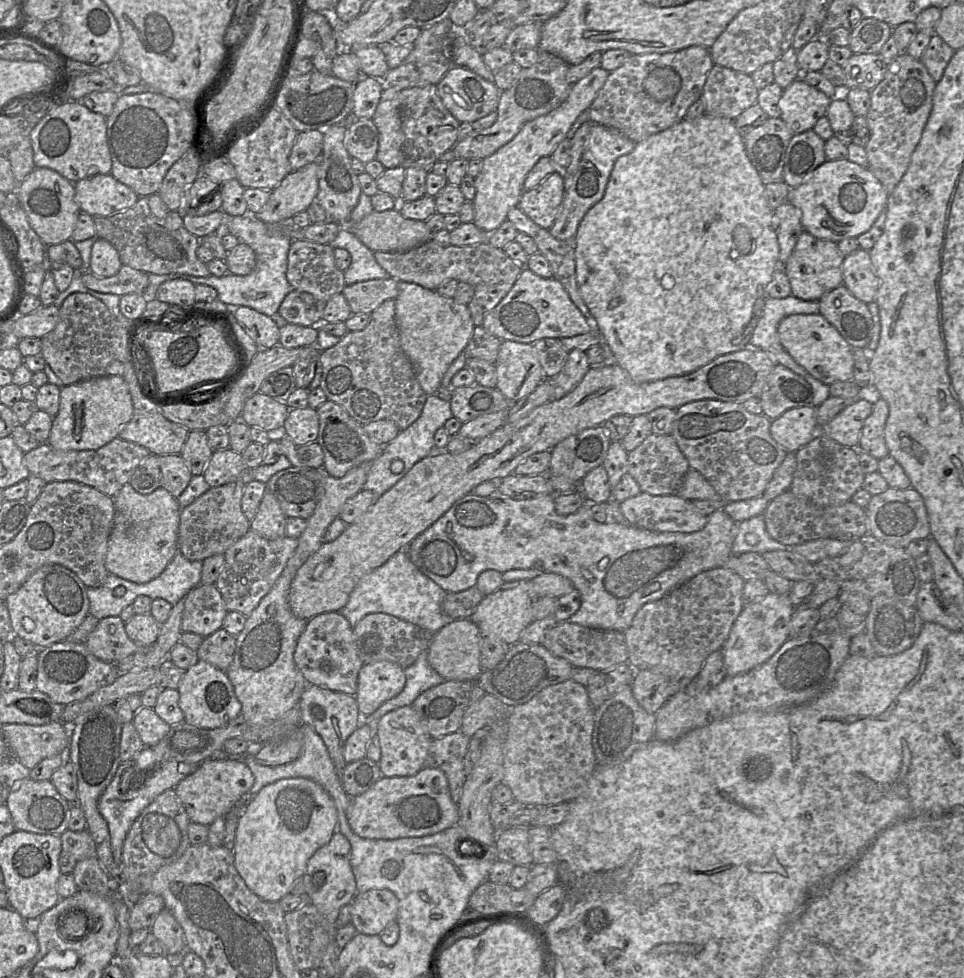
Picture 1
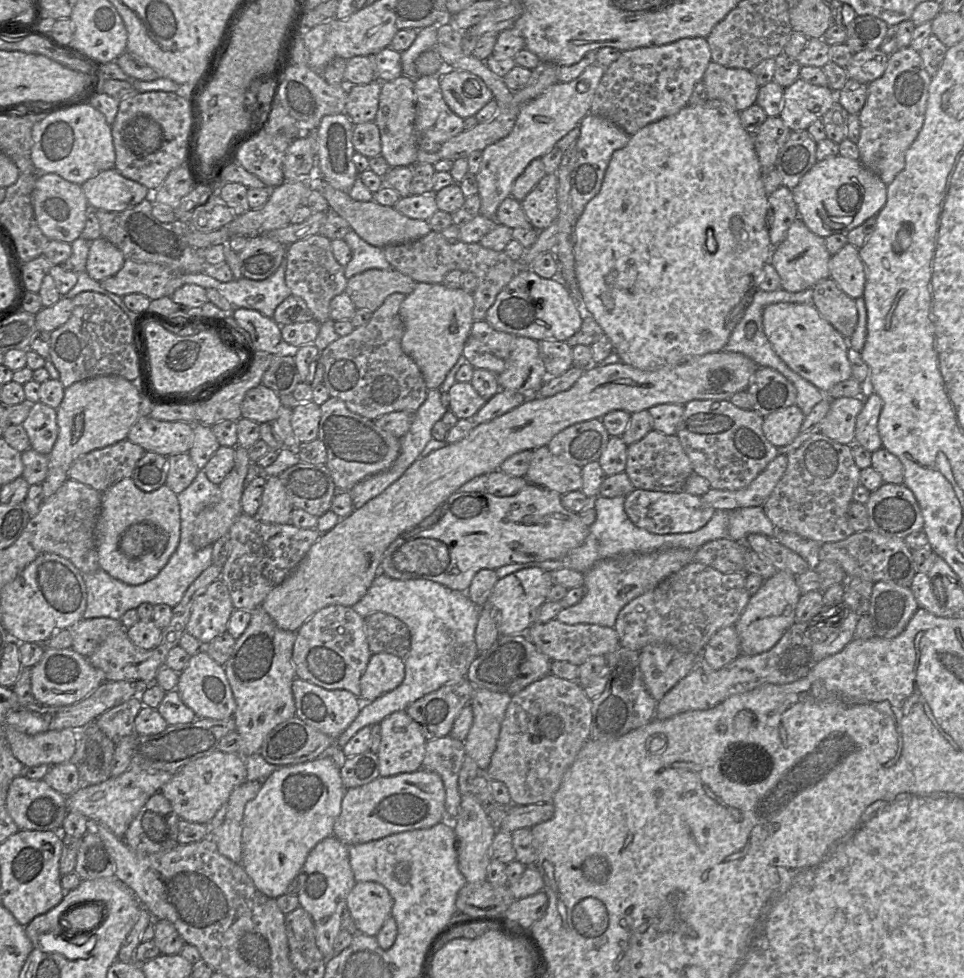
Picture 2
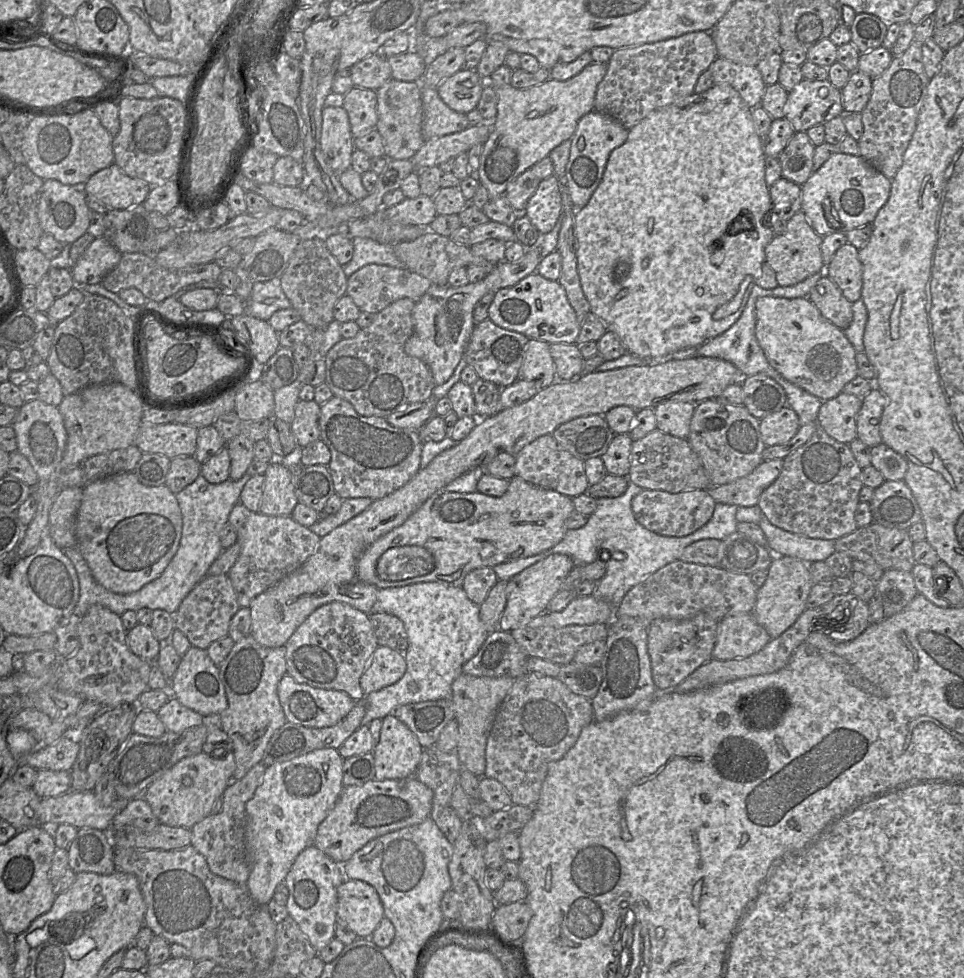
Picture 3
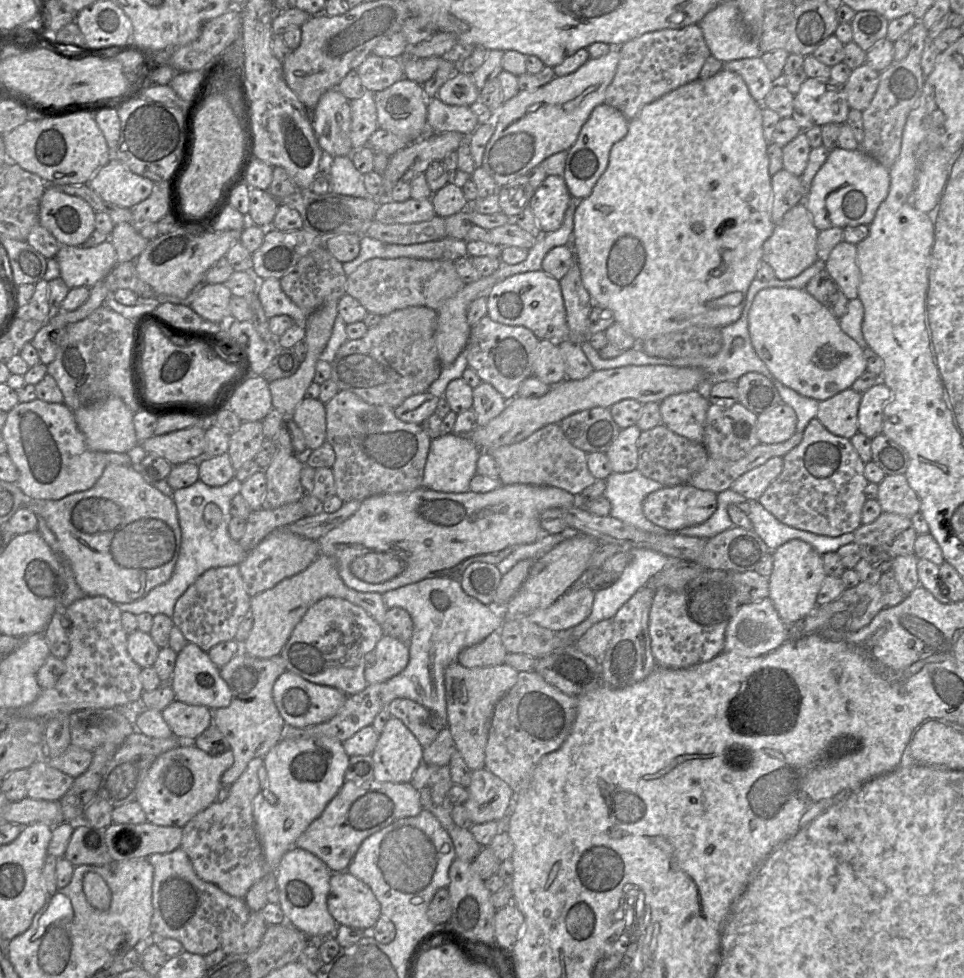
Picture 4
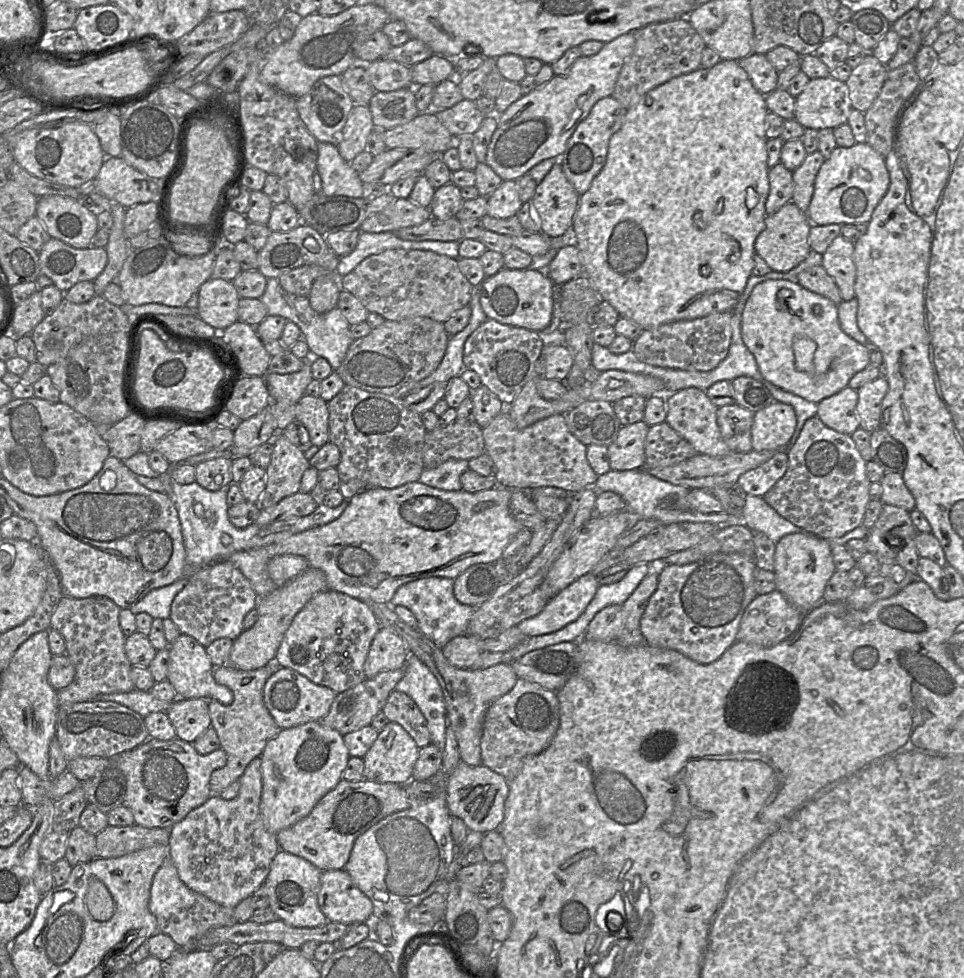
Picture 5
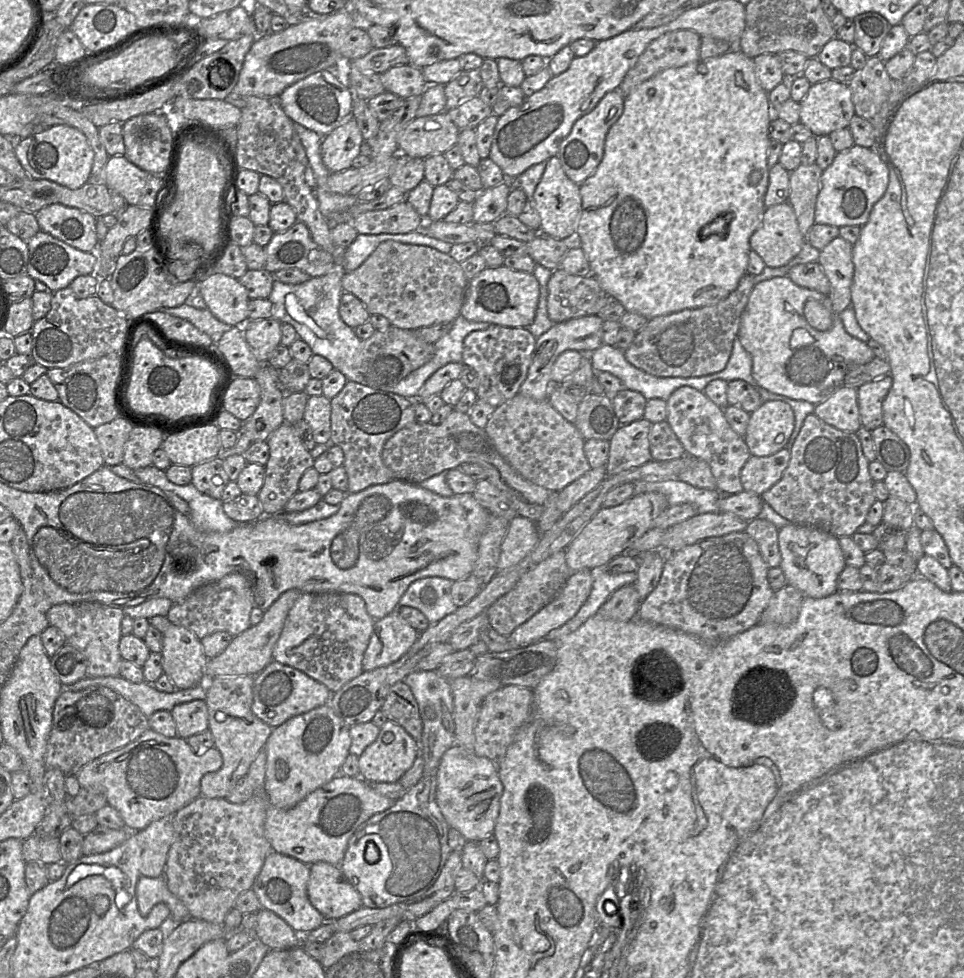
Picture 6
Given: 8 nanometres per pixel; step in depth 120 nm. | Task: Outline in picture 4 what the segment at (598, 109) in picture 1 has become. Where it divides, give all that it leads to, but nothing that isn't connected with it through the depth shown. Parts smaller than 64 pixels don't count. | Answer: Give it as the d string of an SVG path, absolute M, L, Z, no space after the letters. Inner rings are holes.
M698 24L648 32L619 48L618 67L606 89L604 103L620 111L627 120L636 117L647 104L698 79L705 61L711 55Z

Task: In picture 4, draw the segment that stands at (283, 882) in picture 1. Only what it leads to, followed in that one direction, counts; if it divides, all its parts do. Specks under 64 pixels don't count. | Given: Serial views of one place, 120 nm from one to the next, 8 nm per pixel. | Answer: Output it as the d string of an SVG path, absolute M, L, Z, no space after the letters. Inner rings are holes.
M330 737L281 739L264 757L264 779L253 801L253 815L267 874L243 898L248 908L260 912L268 903L268 873L275 873L283 855L294 847L297 838L324 810L344 784L349 756L342 742Z

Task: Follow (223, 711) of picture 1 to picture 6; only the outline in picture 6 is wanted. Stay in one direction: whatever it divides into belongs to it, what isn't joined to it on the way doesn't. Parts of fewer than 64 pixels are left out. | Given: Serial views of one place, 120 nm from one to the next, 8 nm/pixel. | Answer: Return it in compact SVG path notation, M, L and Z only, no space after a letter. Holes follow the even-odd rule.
M172 624L163 633L162 667L166 674L179 690L192 688L205 683L205 666L208 658L204 655L200 639L190 630Z

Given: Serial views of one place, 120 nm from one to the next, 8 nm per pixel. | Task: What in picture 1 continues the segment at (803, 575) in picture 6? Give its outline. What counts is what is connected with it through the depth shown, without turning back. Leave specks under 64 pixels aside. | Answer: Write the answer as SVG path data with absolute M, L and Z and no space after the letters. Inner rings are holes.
M772 593L745 605L720 649L727 676L749 672L770 659L790 638L789 623L795 610L790 596Z

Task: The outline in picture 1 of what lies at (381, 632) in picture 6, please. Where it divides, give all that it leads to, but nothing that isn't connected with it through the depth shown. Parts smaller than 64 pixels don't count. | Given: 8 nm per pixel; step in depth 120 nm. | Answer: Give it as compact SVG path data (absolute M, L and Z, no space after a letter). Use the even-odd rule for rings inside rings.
M381 660L364 664L358 673L355 694L362 718L368 717L384 702L397 696L405 682L404 669L394 662Z

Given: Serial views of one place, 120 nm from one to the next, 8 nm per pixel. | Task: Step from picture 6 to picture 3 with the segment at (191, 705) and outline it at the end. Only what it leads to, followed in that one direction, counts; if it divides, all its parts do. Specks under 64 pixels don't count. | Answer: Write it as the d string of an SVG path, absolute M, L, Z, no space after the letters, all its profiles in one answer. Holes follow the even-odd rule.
M171 697L157 712L166 730L181 733L203 723L205 717Z

